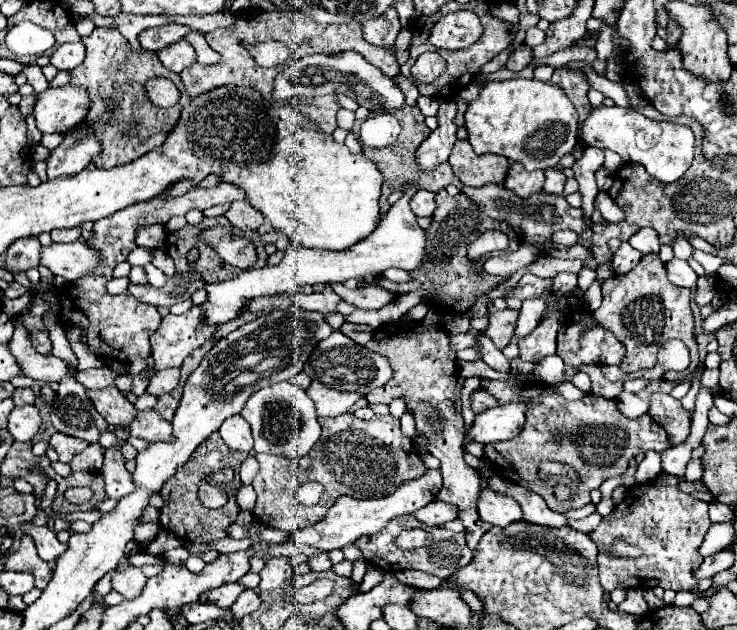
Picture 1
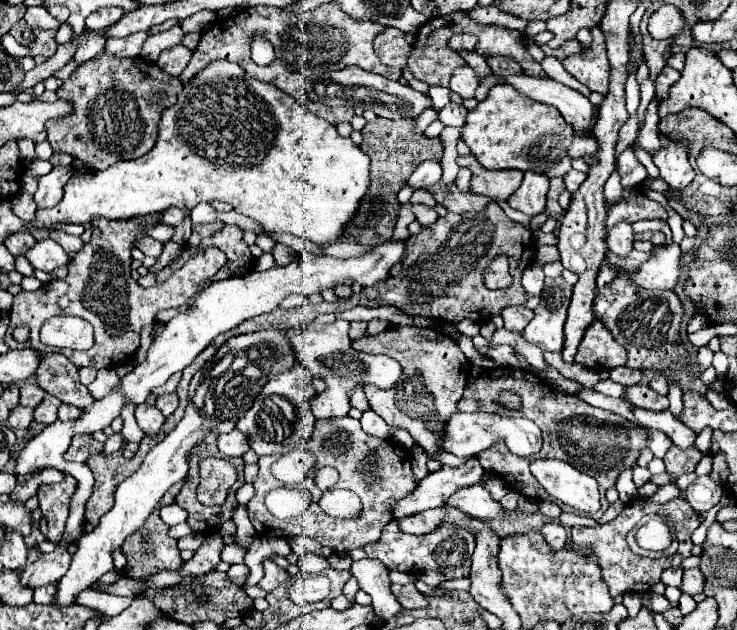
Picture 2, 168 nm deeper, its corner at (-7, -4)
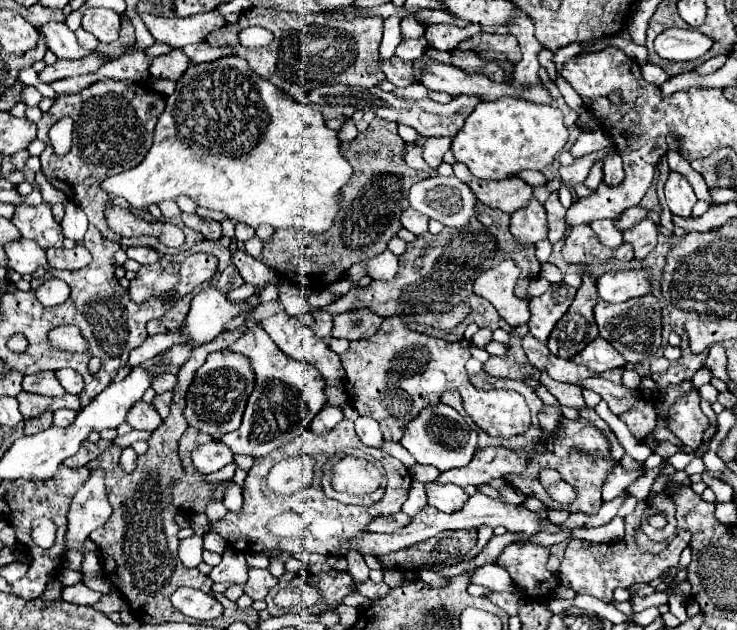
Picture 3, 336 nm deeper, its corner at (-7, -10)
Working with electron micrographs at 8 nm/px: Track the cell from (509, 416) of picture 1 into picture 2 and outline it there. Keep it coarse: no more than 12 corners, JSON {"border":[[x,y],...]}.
{"border":[[453,414],[443,448],[477,456],[503,442],[517,456],[541,450],[541,430],[525,418]]}

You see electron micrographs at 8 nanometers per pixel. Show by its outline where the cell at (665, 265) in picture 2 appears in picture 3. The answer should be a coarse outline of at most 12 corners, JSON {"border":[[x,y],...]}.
{"border":[[647,270],[607,272],[597,294],[609,304],[649,294]]}

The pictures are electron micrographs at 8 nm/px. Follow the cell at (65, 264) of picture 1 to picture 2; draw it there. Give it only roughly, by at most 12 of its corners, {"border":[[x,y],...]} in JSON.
{"border":[[51,238],[25,254],[33,268],[51,274],[71,260]]}

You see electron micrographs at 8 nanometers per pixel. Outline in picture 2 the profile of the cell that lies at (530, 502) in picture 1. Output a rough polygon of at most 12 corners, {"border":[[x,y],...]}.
{"border":[[543,524],[541,534],[555,550],[563,548],[563,526]]}

